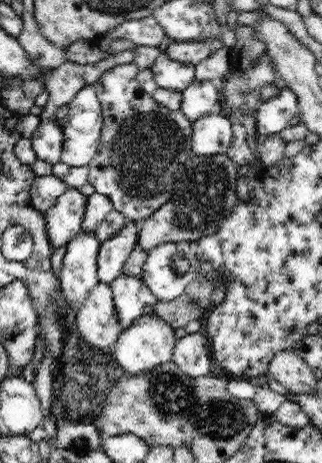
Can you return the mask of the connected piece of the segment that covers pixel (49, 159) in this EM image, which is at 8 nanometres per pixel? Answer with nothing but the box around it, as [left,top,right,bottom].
[30,118,64,165]

